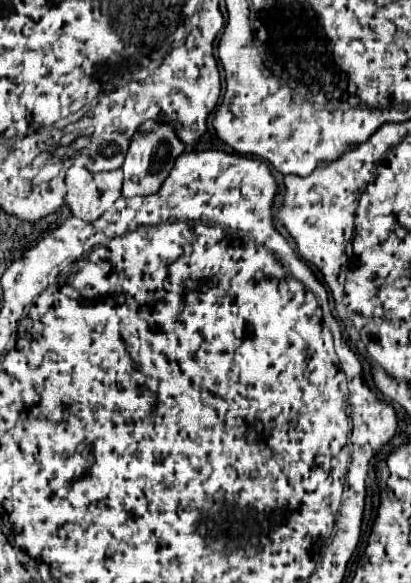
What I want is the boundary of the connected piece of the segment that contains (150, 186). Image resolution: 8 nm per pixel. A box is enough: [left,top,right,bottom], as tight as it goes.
[123,122,185,198]

